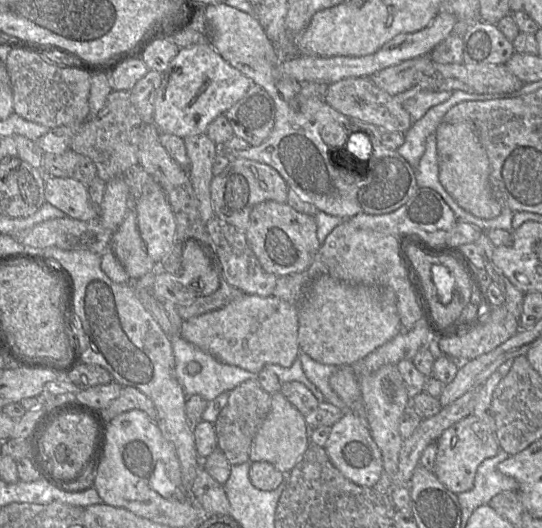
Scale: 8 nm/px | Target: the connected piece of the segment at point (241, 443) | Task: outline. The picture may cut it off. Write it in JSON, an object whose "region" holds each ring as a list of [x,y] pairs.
{"region":[[[256,379],[245,380],[229,391],[227,404],[218,415],[214,426],[217,447],[223,451],[230,465],[249,460],[250,446],[270,407],[271,394],[264,391]]]}

